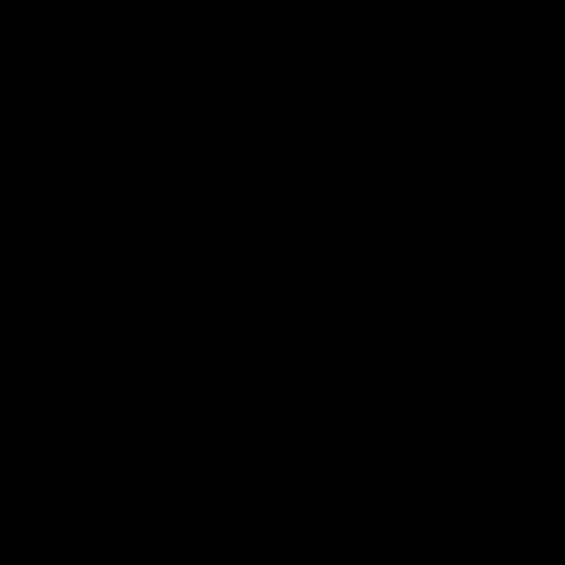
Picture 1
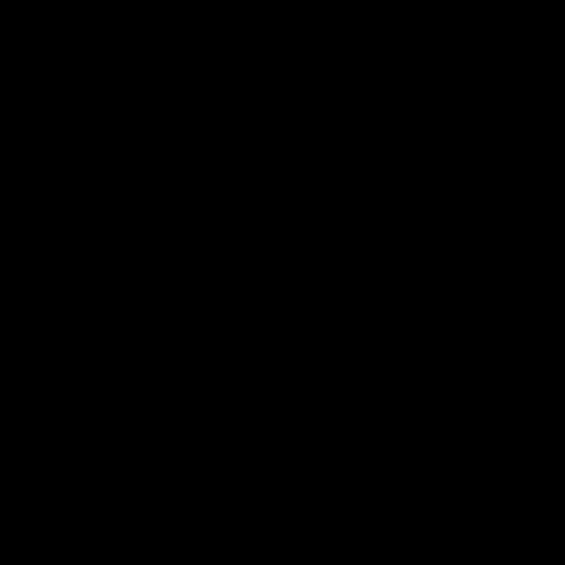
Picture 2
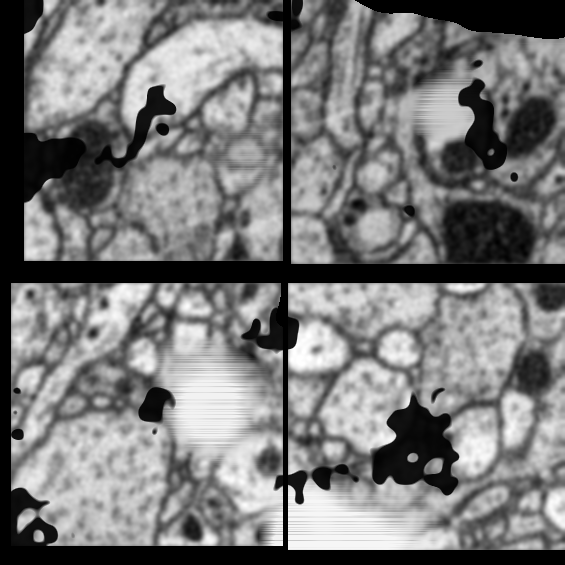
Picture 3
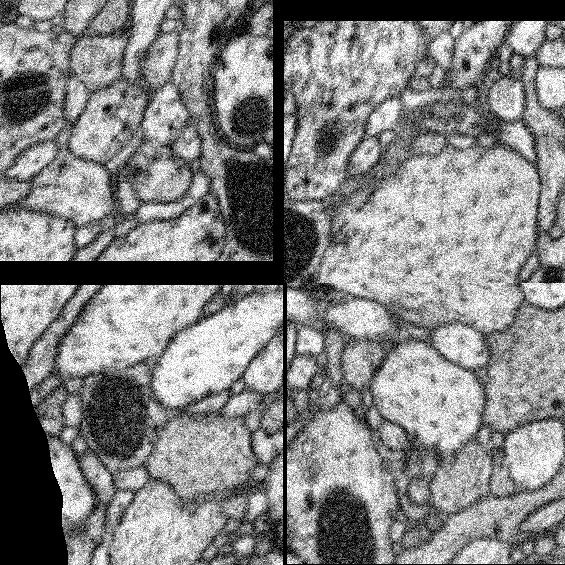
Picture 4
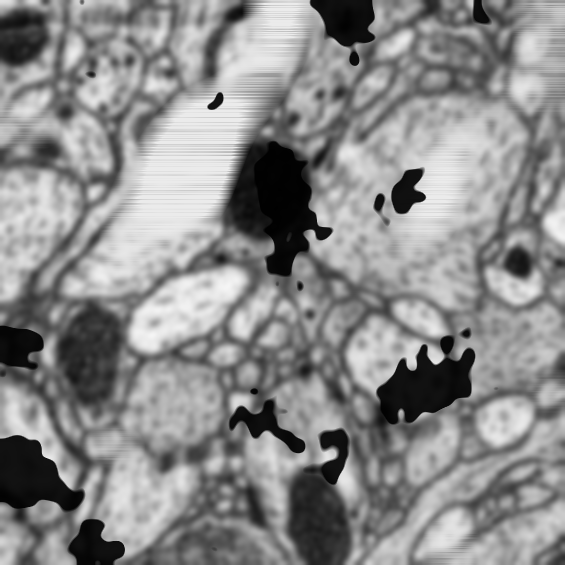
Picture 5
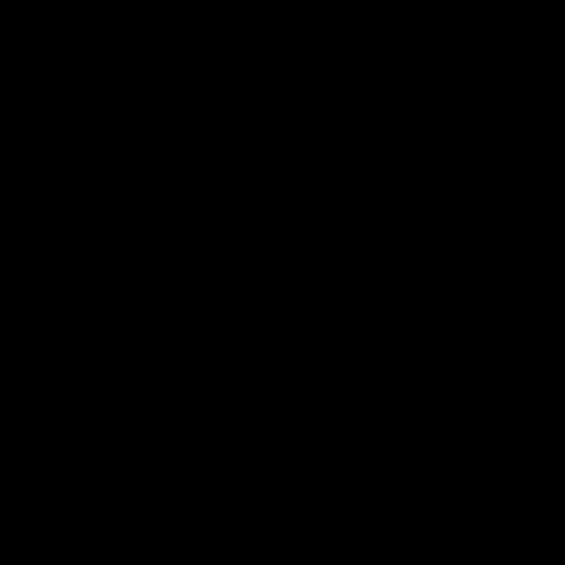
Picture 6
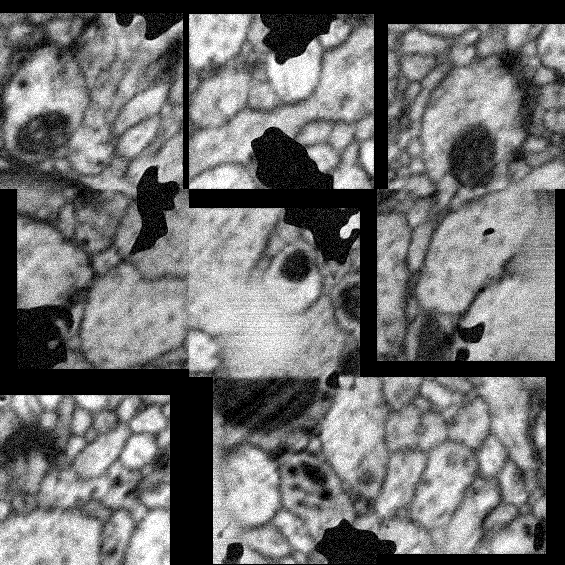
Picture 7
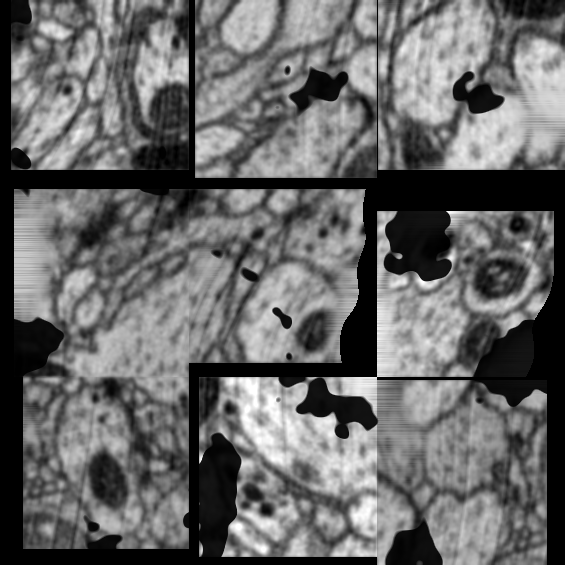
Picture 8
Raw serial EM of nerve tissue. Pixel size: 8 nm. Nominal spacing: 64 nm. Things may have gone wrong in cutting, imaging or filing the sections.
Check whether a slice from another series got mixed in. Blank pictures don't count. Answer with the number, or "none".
none

